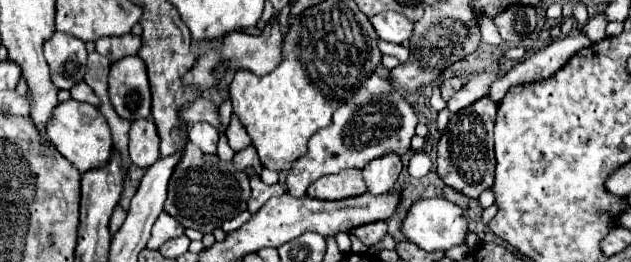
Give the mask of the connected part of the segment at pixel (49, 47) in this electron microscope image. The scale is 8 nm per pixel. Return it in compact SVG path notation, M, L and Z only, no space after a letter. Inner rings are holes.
M53 32L53 36L45 40L43 46L51 70L51 82L57 88L69 90L83 80L87 50L79 38L63 32Z

